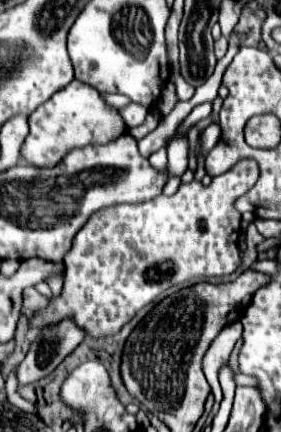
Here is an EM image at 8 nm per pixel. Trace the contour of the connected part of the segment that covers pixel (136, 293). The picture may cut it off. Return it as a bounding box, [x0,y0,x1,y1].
[30,160,258,336]

